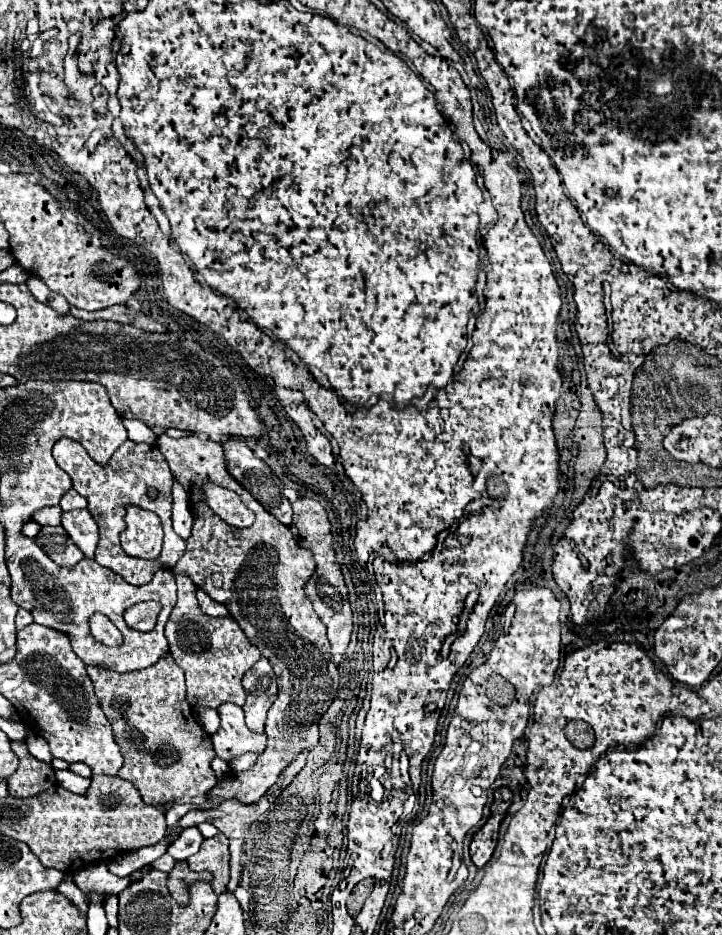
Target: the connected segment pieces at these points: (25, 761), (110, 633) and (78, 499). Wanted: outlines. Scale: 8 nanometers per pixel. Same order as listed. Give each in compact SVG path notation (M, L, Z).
M11 741L11 749L19 759L17 771L7 779L7 789L15 797L33 797L55 785L55 771L51 765L37 761L23 741Z
M93 615L91 631L99 641L107 646L114 647L121 643L121 633L117 633L117 627L105 615Z
M69 489L65 495L63 495L63 499L61 499L61 509L63 511L71 511L71 509L81 509L81 507L87 507L87 501L85 501L85 497L81 497L81 495L77 495L75 493L75 489Z

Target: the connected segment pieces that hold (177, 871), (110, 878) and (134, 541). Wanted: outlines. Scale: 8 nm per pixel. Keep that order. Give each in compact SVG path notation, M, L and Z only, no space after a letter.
M177 861L167 875L167 889L179 905L189 905L189 887L197 881L213 881L213 873L201 871L195 873L187 867L187 861Z
M93 863L87 865L83 869L79 869L75 873L75 883L79 885L79 889L89 895L89 891L99 891L101 895L105 893L121 893L127 885L131 885L131 875L127 877L117 877L113 873L109 873L105 863Z
M129 507L125 523L127 529L121 533L125 553L139 559L157 559L163 547L163 529L159 517L137 507Z

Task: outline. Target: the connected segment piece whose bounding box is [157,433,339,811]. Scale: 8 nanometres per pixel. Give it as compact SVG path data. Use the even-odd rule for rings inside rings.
M165 433L163 435L159 435L157 437L157 447L159 447L159 451L165 455L165 459L169 461L169 467L171 467L171 471L173 471L173 475L175 475L175 479L185 487L185 491L187 491L187 495L189 495L189 503L191 503L191 507L195 507L197 509L197 513L199 513L199 517L195 517L195 523L193 523L193 533L191 533L191 537L187 539L187 551L185 551L185 555L179 559L179 563L171 569L173 573L187 573L189 577L191 577L191 581L199 587L199 589L203 589L211 599L215 599L215 601L219 601L219 603L223 603L227 609L229 609L229 613L231 613L231 617L239 623L239 627L245 631L245 635L247 635L247 639L249 639L249 643L251 645L255 645L259 651L261 651L261 655L263 657L267 657L269 659L269 663L271 663L271 667L273 667L273 671L275 671L275 675L277 675L277 683L279 683L279 693L277 693L277 699L273 701L273 705L271 705L271 709L269 709L269 713L267 713L267 721L265 721L265 733L267 733L267 749L257 757L257 761L255 761L255 765L251 767L251 769L247 769L247 771L243 771L243 773L237 773L237 775L233 775L233 781L221 781L219 785L215 785L209 793L207 793L207 801L203 803L203 805L199 805L197 809L201 809L201 811L209 811L209 809L215 809L215 807L219 807L223 801L227 801L227 799L237 799L239 803L245 803L245 805L249 805L249 803L257 803L265 793L267 793L267 789L271 789L275 783L277 783L277 779L279 779L279 775L283 773L283 769L299 755L299 745L317 745L319 743L319 719L323 717L323 713L329 709L329 705L333 703L333 699L335 699L335 695L337 695L337 691L339 691L339 671L337 671L337 665L335 665L335 661L333 661L333 655L331 655L331 645L329 645L329 639L327 639L327 631L325 631L325 625L323 625L323 621L317 617L317 613L313 611L313 605L311 605L311 599L309 599L309 595L303 591L303 587L307 585L307 581L313 577L313 573L315 573L315 569L317 569L317 565L315 565L315 561L313 561L313 553L309 551L309 549L305 549L305 547L301 547L301 545L297 545L295 543L295 539L293 539L293 535L291 535L291 531L289 531L289 527L285 527L285 525L281 525L281 521L277 521L271 513L267 513L265 509L263 509L263 505L261 503L257 503L255 501L255 497L251 495L251 493L247 493L235 479L233 479L233 475L227 471L227 461L225 461L225 451L223 451L223 447L221 445L217 445L217 443L213 443L213 441L209 441L209 439L199 439L197 435L187 435L187 437L181 437L181 439L171 439L171 437L167 437ZM201 491L205 493L203 495L203 499L205 499L205 503L207 503L207 507L215 513L215 515L211 515L209 513L209 509L205 509L205 503L201 501Z

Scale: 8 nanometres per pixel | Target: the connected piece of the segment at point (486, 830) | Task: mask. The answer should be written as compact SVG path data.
M486 823L476 834L475 842L470 844L471 860L477 867L483 867L491 855L493 849L496 847L495 836L493 836L493 828L490 824Z

